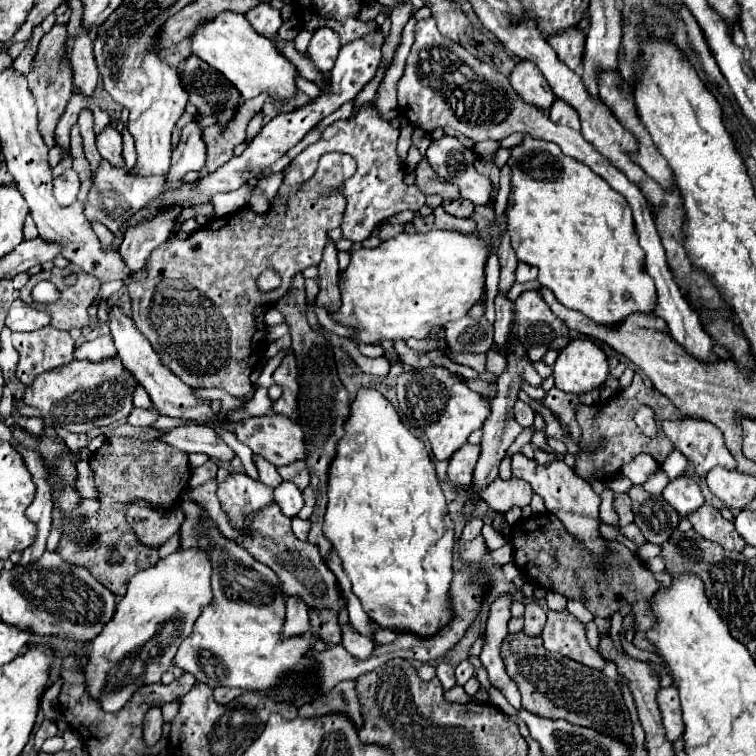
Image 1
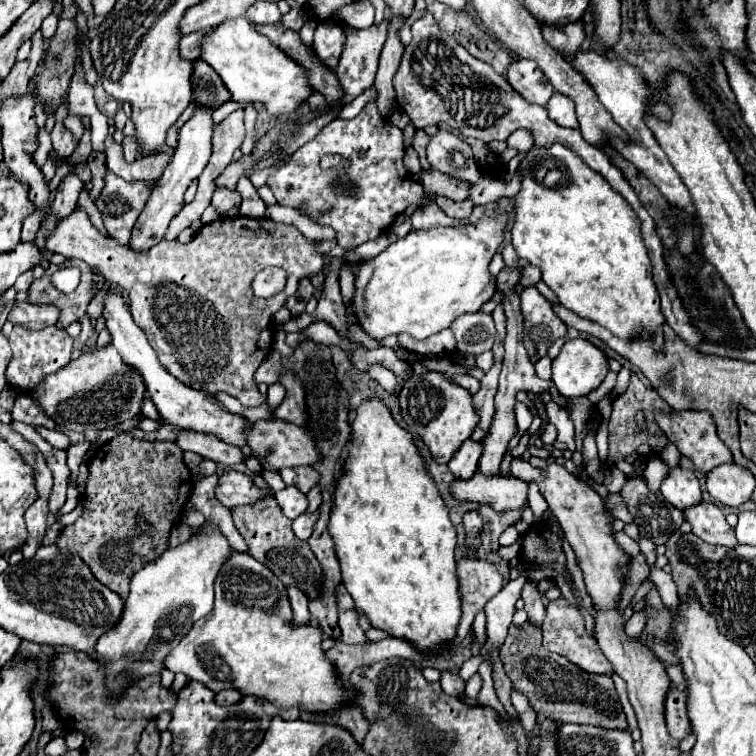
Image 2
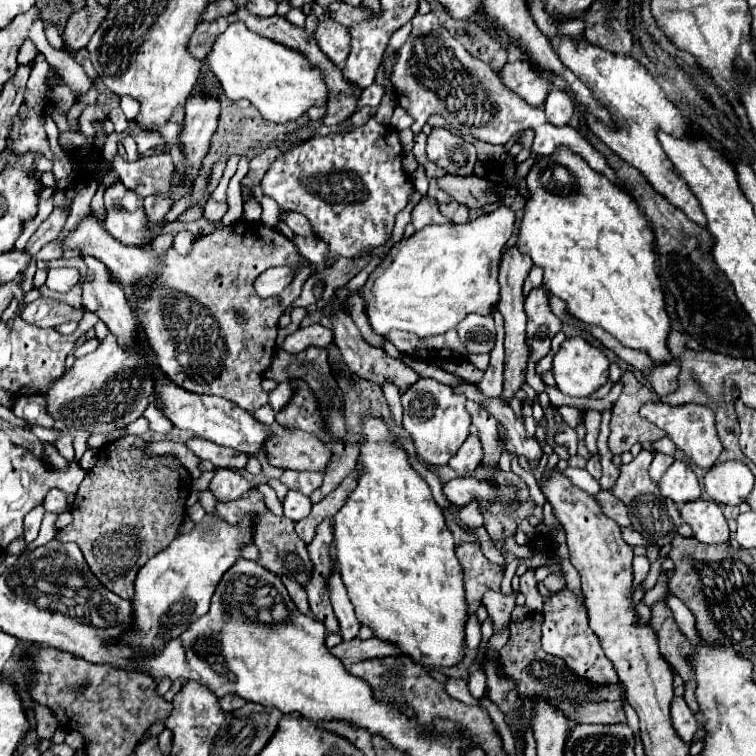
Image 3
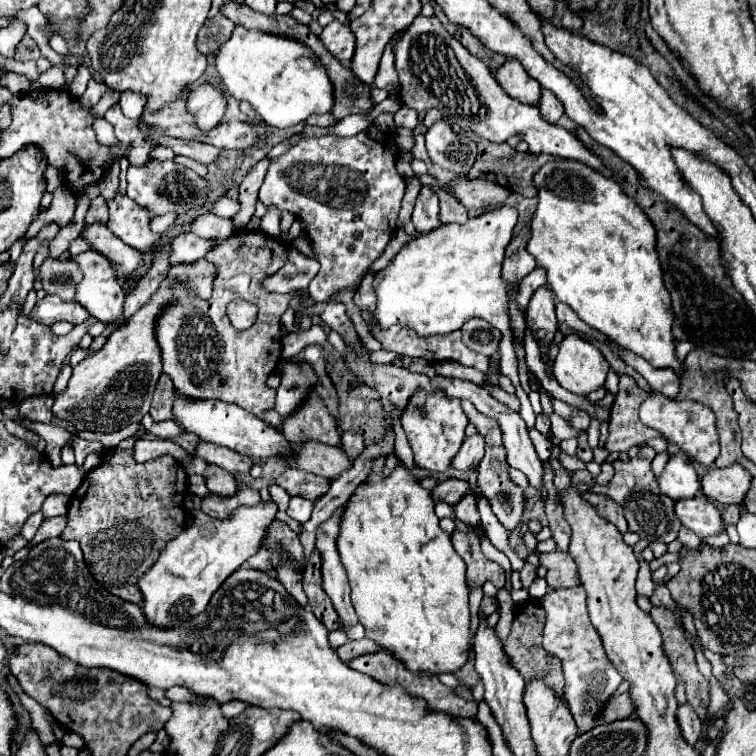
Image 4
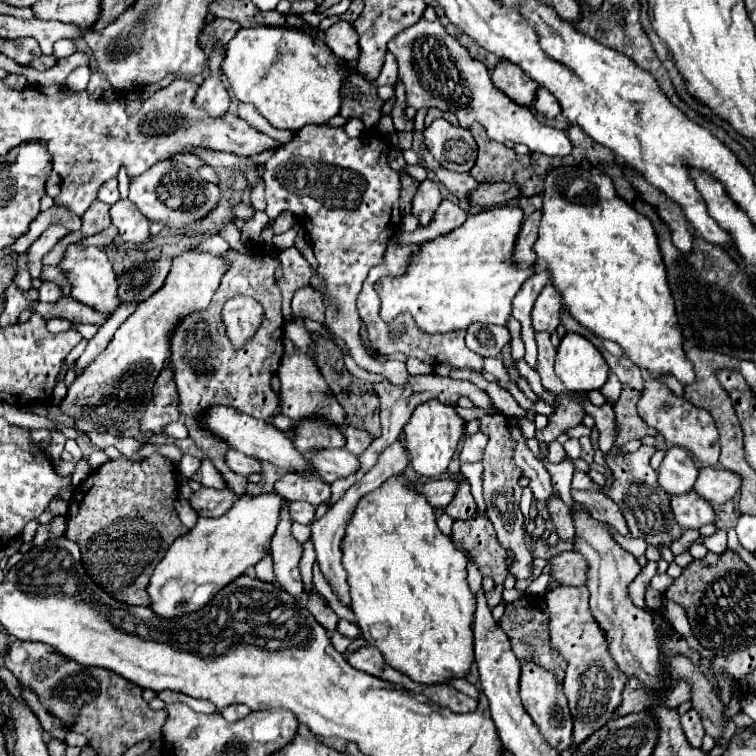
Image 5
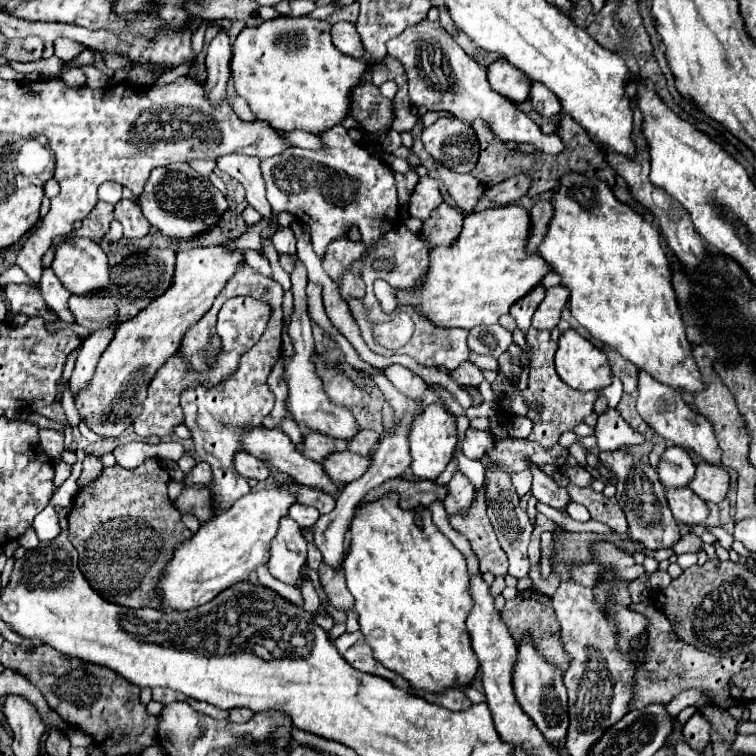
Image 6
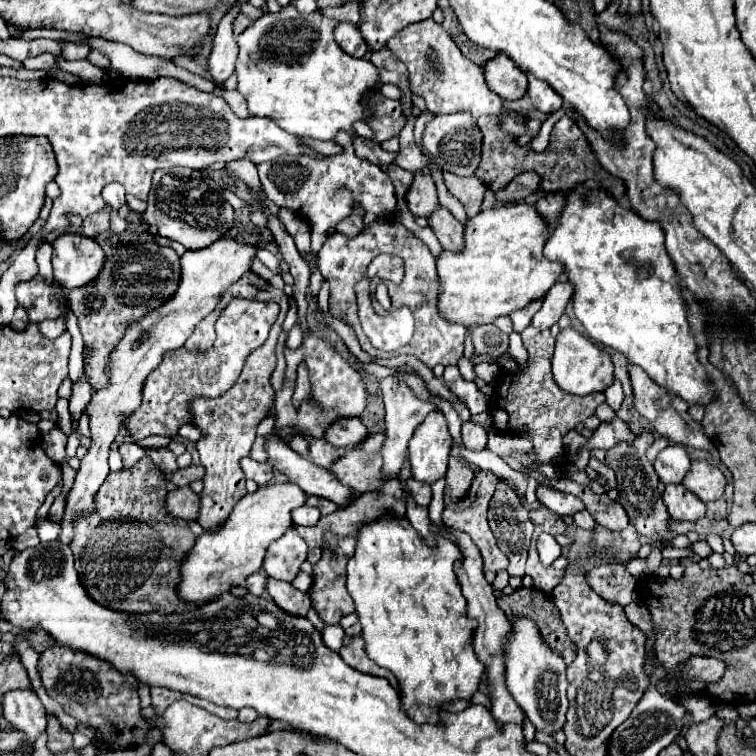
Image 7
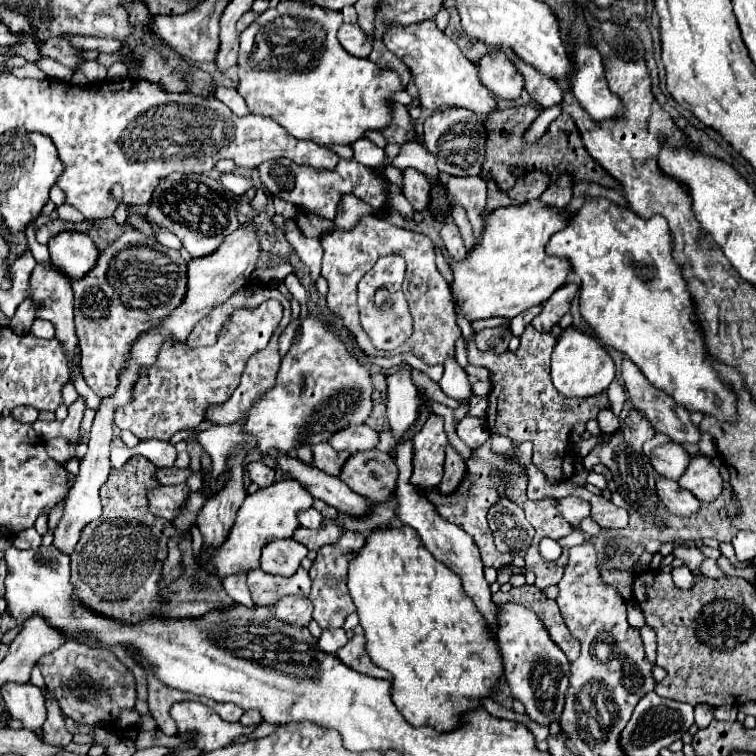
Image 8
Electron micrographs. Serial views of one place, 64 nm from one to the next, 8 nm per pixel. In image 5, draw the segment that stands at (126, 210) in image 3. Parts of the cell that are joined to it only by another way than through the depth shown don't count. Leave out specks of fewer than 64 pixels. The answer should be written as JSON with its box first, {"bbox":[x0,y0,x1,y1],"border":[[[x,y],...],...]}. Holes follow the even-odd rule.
{"bbox":[110,200,152,246],"border":[[[118,200],[116,204],[112,204],[110,216],[112,226],[118,228],[120,238],[128,246],[142,246],[152,238],[148,230],[148,218],[142,212],[138,212],[138,208],[130,200]]]}

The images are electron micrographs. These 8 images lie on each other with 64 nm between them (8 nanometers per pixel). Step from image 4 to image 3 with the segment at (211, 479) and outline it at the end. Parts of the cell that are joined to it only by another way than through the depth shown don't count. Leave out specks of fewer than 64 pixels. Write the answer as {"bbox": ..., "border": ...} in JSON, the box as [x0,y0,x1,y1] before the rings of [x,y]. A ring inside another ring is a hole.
{"bbox":[210,468,252,502],"border":[[[218,468],[216,476],[210,482],[210,490],[220,502],[232,502],[248,494],[252,488],[248,480],[238,472],[238,470],[228,470],[228,468]]]}

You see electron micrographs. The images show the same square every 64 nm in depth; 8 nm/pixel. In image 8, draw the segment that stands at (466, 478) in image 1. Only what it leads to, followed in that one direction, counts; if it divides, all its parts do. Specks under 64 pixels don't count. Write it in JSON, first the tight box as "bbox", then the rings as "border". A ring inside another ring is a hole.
{"bbox":[456,416,490,450],"border":[[[466,416],[464,420],[460,420],[456,432],[464,440],[464,444],[468,448],[472,448],[472,450],[478,448],[478,446],[482,446],[490,438],[490,430],[482,422],[482,418],[472,418],[472,416]]]}

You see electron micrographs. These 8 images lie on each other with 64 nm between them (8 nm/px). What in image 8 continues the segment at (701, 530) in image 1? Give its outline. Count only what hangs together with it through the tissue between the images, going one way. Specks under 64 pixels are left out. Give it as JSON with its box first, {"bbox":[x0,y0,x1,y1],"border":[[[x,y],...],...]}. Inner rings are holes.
{"bbox":[656,476,700,518],"border":[[[658,476],[656,492],[660,496],[660,502],[676,516],[688,518],[688,516],[700,512],[700,502],[696,500],[696,496],[684,488],[680,488],[680,484],[674,480],[664,480]]]}

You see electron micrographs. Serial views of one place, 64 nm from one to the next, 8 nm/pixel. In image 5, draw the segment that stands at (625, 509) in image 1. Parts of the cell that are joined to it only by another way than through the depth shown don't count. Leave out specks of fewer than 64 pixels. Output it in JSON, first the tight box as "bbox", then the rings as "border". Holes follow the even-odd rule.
{"bbox":[572,490,628,536],"border":[[[572,490],[572,498],[584,506],[588,506],[588,510],[592,512],[592,516],[600,522],[610,524],[618,534],[626,536],[628,534],[628,526],[626,520],[618,508],[616,502],[608,500],[608,496],[600,494],[600,492],[592,492],[592,490]]]}

